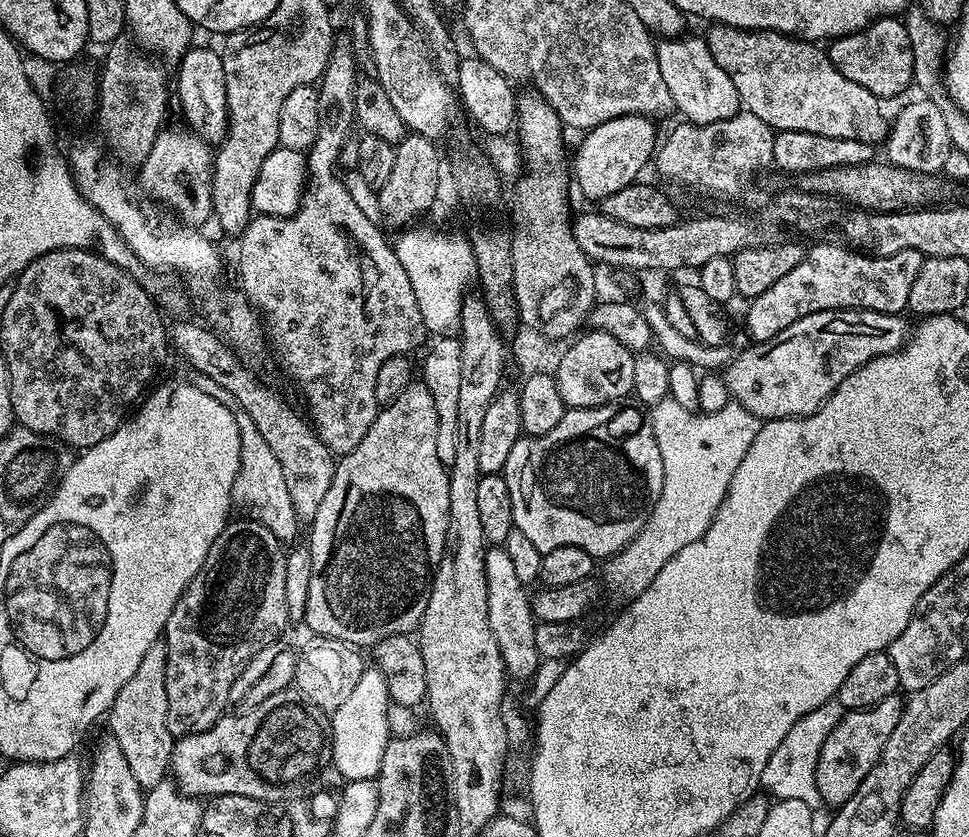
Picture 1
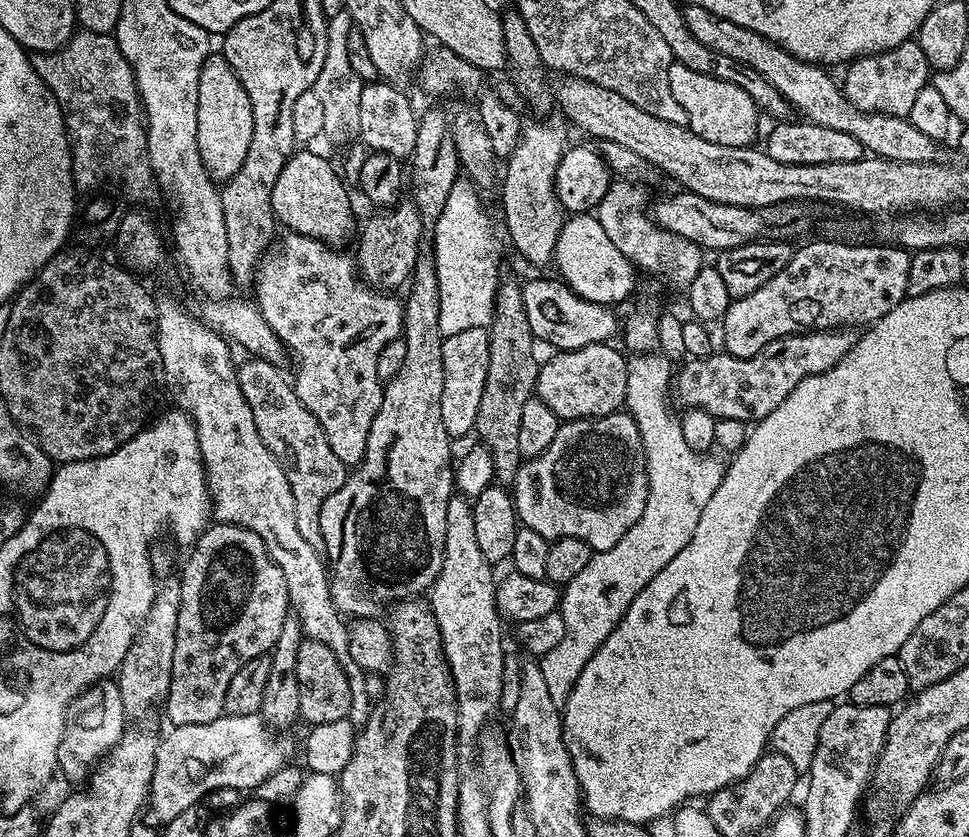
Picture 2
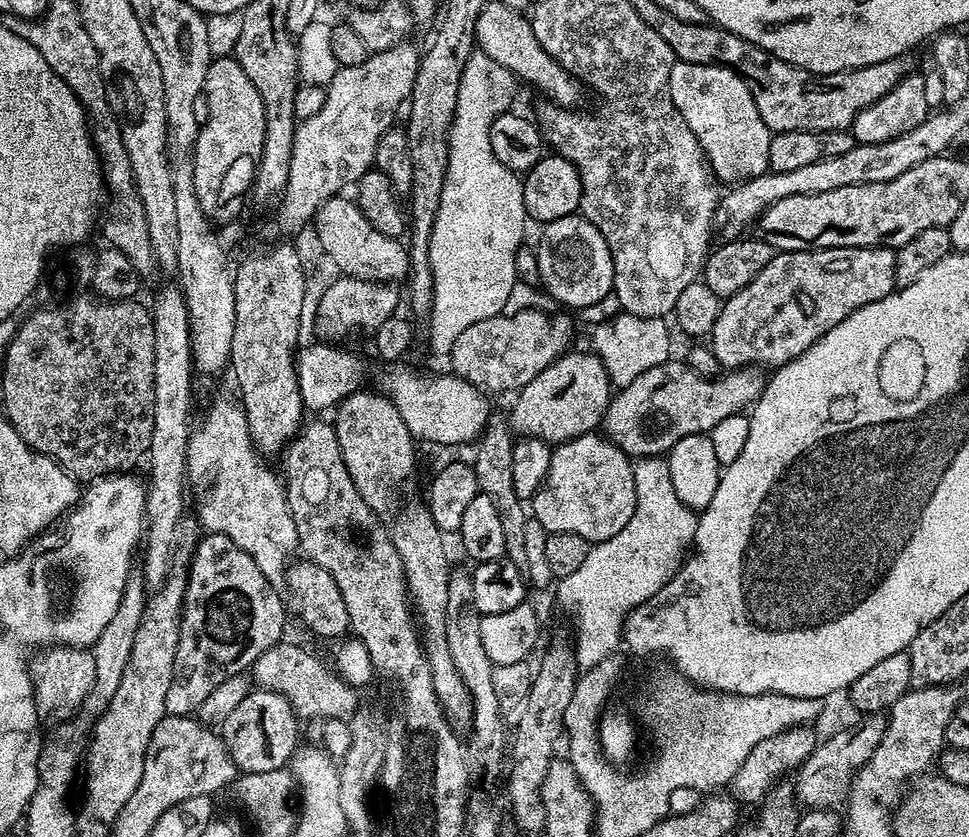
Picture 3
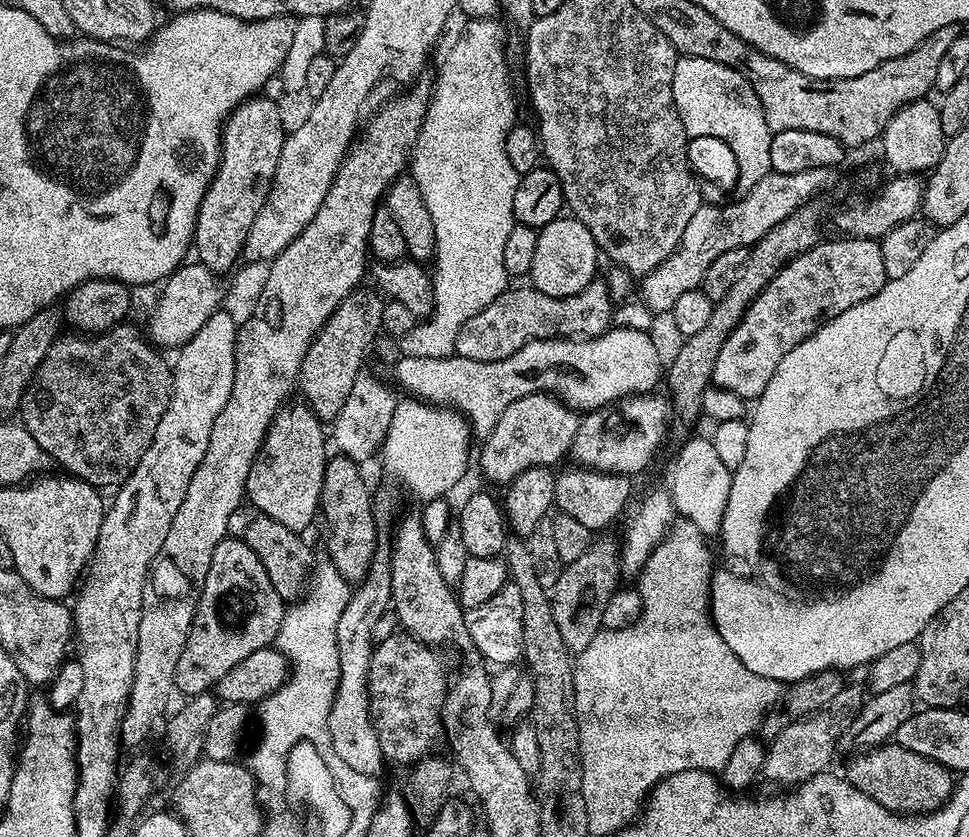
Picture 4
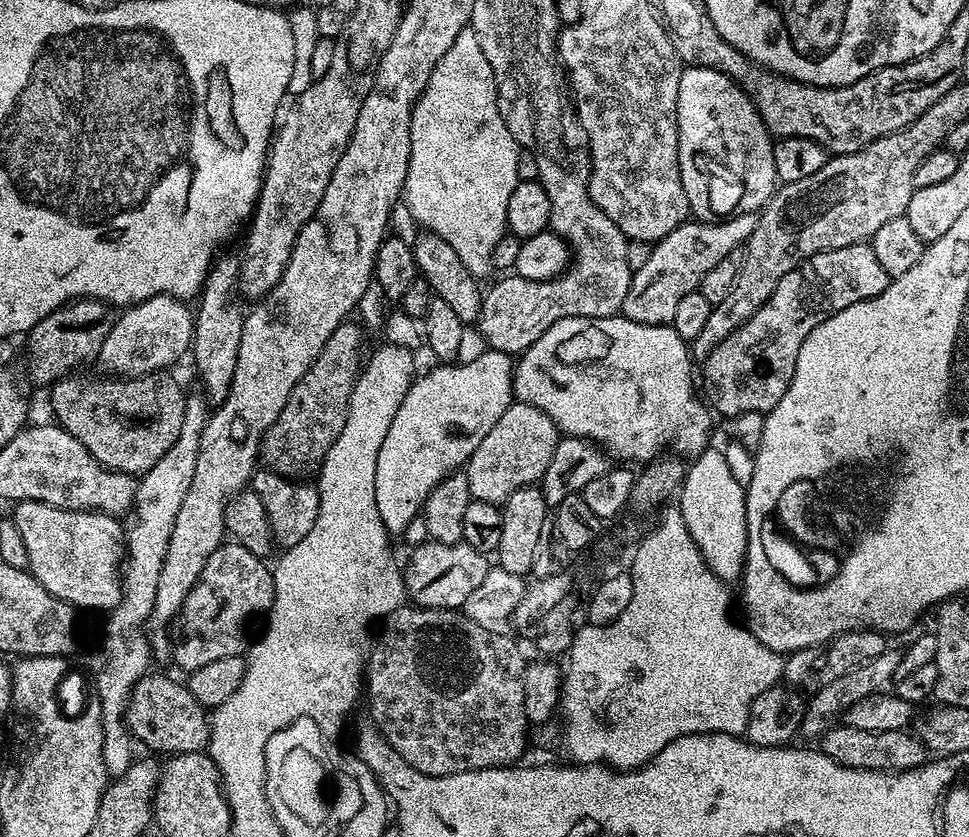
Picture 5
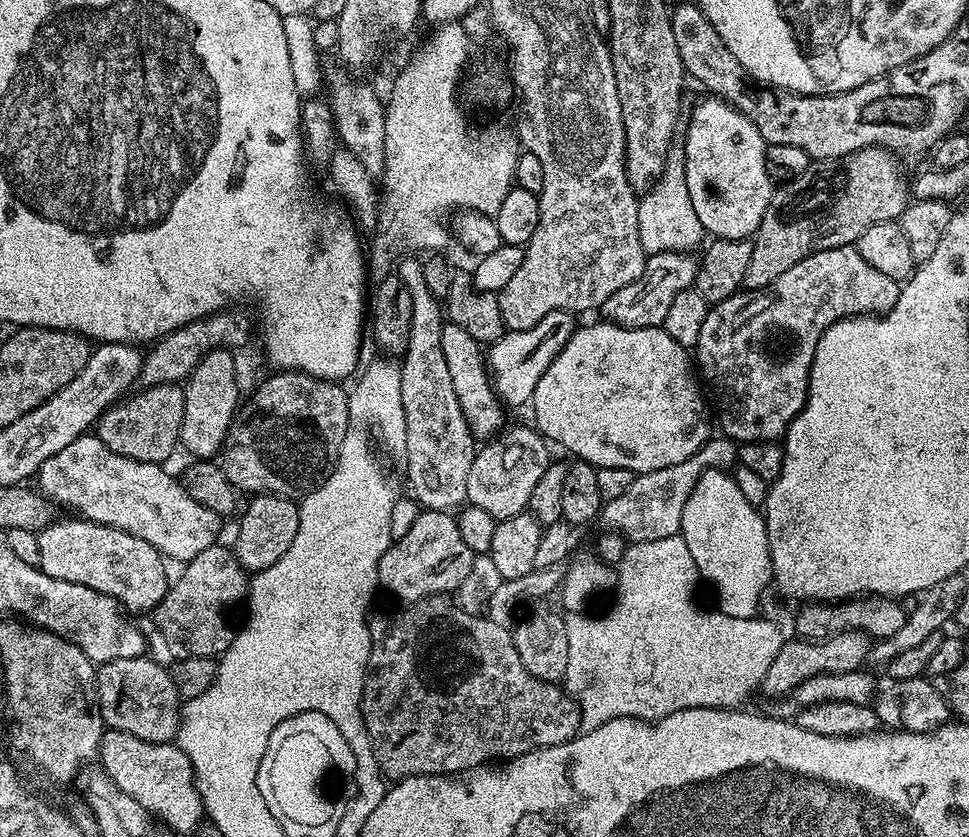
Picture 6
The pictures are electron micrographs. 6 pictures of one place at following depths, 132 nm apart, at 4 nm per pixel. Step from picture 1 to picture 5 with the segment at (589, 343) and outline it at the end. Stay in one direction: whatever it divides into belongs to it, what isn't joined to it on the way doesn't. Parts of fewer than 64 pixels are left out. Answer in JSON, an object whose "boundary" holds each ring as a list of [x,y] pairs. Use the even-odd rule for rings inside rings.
{"boundary":[[[514,402],[494,422],[494,430],[482,438],[482,446],[468,459],[466,475],[471,499],[503,506],[519,488],[535,485],[543,478],[561,433],[549,416],[529,404]]]}

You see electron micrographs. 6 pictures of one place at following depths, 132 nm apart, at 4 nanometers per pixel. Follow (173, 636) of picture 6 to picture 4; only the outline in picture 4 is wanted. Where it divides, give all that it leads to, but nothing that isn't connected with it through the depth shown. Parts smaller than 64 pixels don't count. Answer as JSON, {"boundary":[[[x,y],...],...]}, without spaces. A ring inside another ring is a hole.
{"boundary":[[[226,538],[214,546],[206,586],[186,646],[182,646],[182,658],[178,658],[175,691],[184,692],[185,697],[212,692],[223,675],[230,674],[242,658],[250,658],[254,650],[269,647],[282,626],[286,601],[274,590],[266,566],[258,562],[258,554],[243,538],[232,539]]]}

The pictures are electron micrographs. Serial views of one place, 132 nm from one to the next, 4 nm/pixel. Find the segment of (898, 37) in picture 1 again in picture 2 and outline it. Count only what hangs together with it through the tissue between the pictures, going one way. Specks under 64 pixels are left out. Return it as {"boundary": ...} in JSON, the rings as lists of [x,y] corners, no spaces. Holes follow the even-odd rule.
{"boundary":[[[915,39],[902,42],[885,52],[860,56],[847,65],[842,87],[848,101],[863,112],[877,112],[908,118],[922,88],[930,84],[930,69],[922,46]]]}

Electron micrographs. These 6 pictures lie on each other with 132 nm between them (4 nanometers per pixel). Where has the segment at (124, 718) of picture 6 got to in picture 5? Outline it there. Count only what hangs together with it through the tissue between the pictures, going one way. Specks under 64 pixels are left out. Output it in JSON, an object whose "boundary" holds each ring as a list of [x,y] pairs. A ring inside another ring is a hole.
{"boundary":[[[145,674],[132,690],[126,713],[129,733],[156,752],[202,752],[212,739],[212,725],[206,709],[183,683],[168,676]]]}

